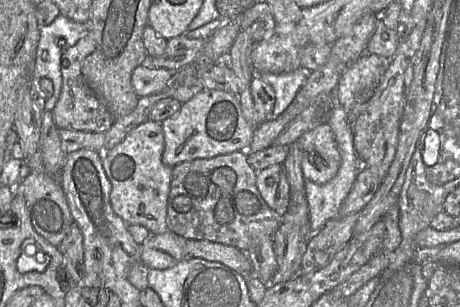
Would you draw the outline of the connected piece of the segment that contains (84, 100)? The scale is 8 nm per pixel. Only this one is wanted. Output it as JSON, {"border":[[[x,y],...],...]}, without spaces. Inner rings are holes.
{"border":[[[88,30],[74,46],[66,49],[62,55],[62,90],[56,106],[52,110],[54,122],[58,129],[106,134],[115,121],[109,109],[88,85],[81,71],[84,59],[94,49],[95,40]]]}

